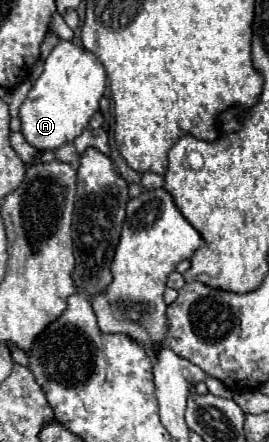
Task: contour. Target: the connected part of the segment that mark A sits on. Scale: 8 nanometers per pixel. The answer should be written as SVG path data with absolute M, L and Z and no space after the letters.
M58 40L50 56L44 60L44 72L34 82L22 108L22 134L34 148L56 150L66 142L72 142L90 122L98 110L98 102L106 90L106 70L94 52L70 42Z

